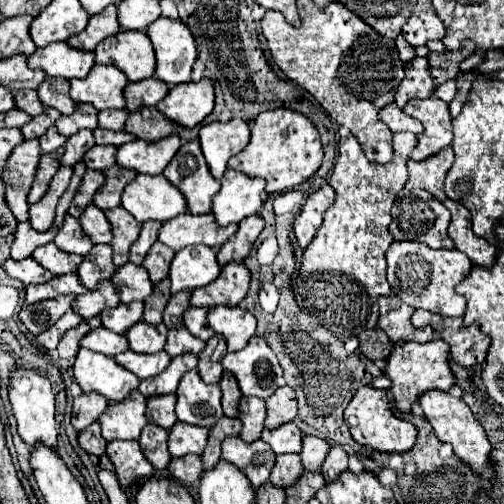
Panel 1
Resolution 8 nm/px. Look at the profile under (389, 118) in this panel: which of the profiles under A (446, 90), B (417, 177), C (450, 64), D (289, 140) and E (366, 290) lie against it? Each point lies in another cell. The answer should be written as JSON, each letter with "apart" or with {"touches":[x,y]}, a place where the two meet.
{"A":"apart","B":"apart","C":"apart","D":"apart","E":{"touches":[406,130]}}

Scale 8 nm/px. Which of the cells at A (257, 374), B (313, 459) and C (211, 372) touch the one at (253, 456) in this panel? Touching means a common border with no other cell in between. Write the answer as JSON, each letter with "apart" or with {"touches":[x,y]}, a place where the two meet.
{"A":"apart","B":"apart","C":"apart"}

